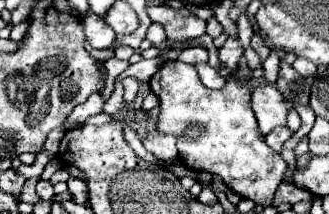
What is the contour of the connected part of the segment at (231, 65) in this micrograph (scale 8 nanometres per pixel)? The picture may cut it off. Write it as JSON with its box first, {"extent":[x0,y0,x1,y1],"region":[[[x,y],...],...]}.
{"extent":[219,38,243,76],"region":[[[227,38],[227,42],[219,48],[219,60],[221,60],[221,70],[219,74],[223,76],[231,76],[233,70],[237,68],[237,62],[239,58],[243,56],[243,46],[241,46],[241,40],[239,38]]]}

